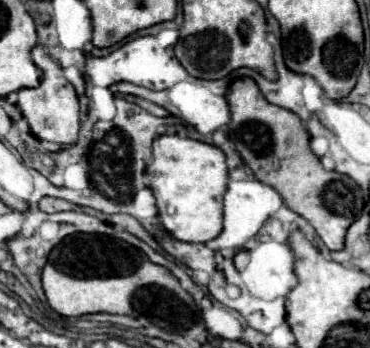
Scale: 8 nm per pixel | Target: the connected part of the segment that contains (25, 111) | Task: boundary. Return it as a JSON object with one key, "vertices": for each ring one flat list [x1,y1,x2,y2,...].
{"vertices":[[35,46,31,52,33,62,43,70,43,80,37,88,23,88,17,92,17,108,27,118,31,134,39,140,55,142,61,146,71,146,77,142,79,134,79,102,75,88,63,76,63,68,43,50,43,46]]}

